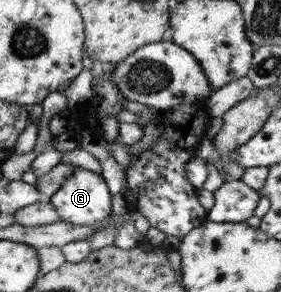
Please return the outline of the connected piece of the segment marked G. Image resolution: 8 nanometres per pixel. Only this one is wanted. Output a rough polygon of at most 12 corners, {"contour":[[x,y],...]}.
{"contour":[[76,166],[47,200],[62,222],[110,214],[100,174]]}

